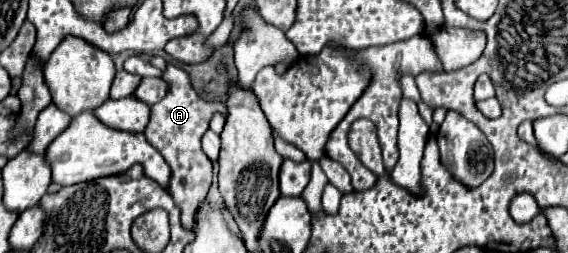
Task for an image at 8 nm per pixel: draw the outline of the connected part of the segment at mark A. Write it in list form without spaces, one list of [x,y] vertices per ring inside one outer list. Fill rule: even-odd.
[[[168,63],[162,79],[168,83],[168,93],[158,105],[152,107],[152,117],[150,117],[150,123],[144,135],[150,141],[150,145],[154,145],[164,155],[166,163],[170,165],[172,177],[170,177],[168,193],[172,195],[180,211],[184,213],[184,221],[182,221],[184,227],[192,227],[196,209],[206,197],[210,183],[212,183],[212,161],[200,149],[200,137],[208,131],[212,113],[220,111],[222,115],[226,115],[226,107],[222,101],[208,103],[200,99],[190,85],[188,73],[172,63]]]

